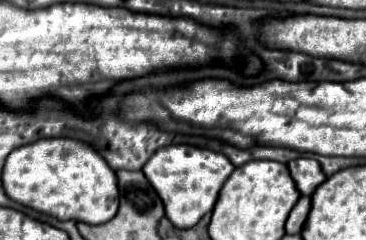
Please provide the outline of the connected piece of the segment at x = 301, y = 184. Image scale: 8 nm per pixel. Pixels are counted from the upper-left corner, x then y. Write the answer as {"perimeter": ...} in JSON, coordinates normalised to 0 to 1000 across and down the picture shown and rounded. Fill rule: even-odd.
{"perimeter":[[[850,654],[801,663],[784,679],[784,696],[790,696],[790,721],[795,721],[817,804],[828,804],[828,813],[850,813],[866,788],[866,771],[877,771],[888,754],[877,688]]]}

